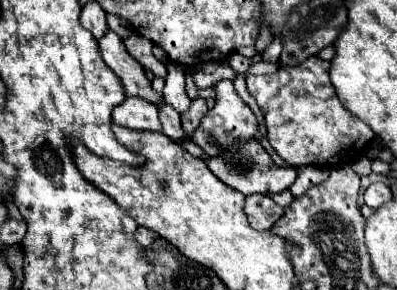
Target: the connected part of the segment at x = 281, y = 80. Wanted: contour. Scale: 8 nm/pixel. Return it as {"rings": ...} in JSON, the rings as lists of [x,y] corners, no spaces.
{"rings":[[[319,56],[299,66],[283,66],[275,74],[247,76],[247,90],[257,100],[267,122],[267,136],[273,150],[291,166],[343,166],[359,158],[371,140],[373,130],[351,114],[335,94],[329,80],[329,62]]]}

